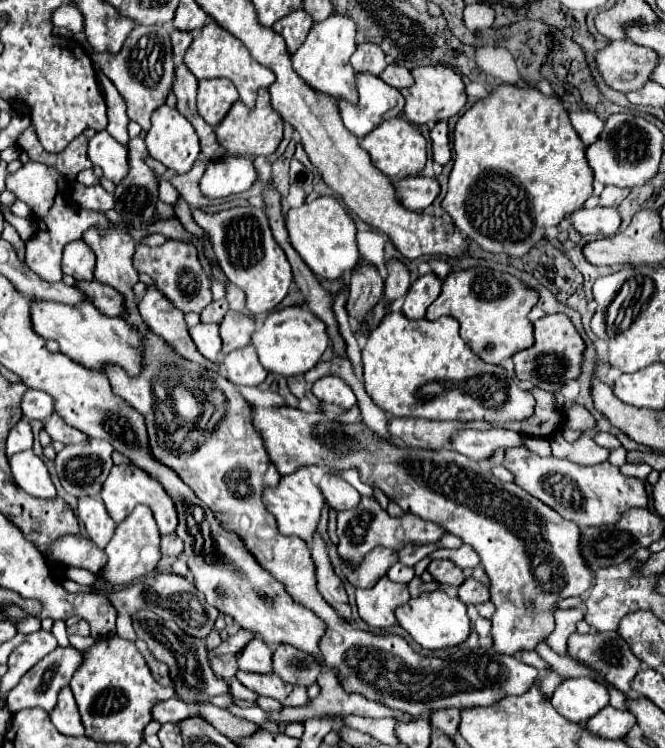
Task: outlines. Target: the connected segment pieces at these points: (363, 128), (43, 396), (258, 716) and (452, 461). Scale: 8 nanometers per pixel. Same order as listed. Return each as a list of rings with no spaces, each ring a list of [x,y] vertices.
[[[356,74],[356,86],[360,94],[358,104],[340,104],[340,116],[344,120],[344,126],[356,138],[366,136],[370,130],[382,124],[386,116],[396,118],[396,114],[402,112],[404,98],[400,90],[384,84],[378,76]]]
[[[26,390],[22,396],[22,416],[28,420],[46,420],[54,408],[52,408],[52,396],[40,390]]]
[[[232,704],[232,706],[228,706],[226,710],[230,710],[230,714],[238,716],[238,718],[246,718],[246,720],[250,720],[250,722],[254,722],[254,724],[262,726],[264,730],[280,732],[280,726],[276,726],[274,722],[270,722],[270,720],[266,718],[266,712],[264,712],[262,708],[258,708],[258,706],[250,706],[250,708],[240,708],[240,706]]]
[[[252,406],[252,422],[262,434],[264,444],[270,452],[270,460],[282,476],[288,476],[304,466],[324,466],[326,470],[340,472],[344,468],[356,468],[360,480],[374,488],[380,488],[390,502],[398,504],[406,514],[414,514],[422,520],[440,524],[448,534],[458,536],[464,544],[470,544],[480,556],[480,564],[490,578],[490,594],[496,606],[492,616],[492,638],[494,650],[500,654],[518,654],[534,650],[536,644],[544,642],[554,630],[556,602],[568,596],[580,596],[590,590],[592,572],[580,556],[580,528],[576,522],[562,518],[558,512],[548,508],[544,502],[528,496],[522,488],[512,482],[498,480],[486,464],[478,464],[456,450],[426,450],[412,448],[406,444],[392,444],[380,438],[362,422],[340,424],[328,414],[312,412],[306,414],[300,408],[260,408]]]

